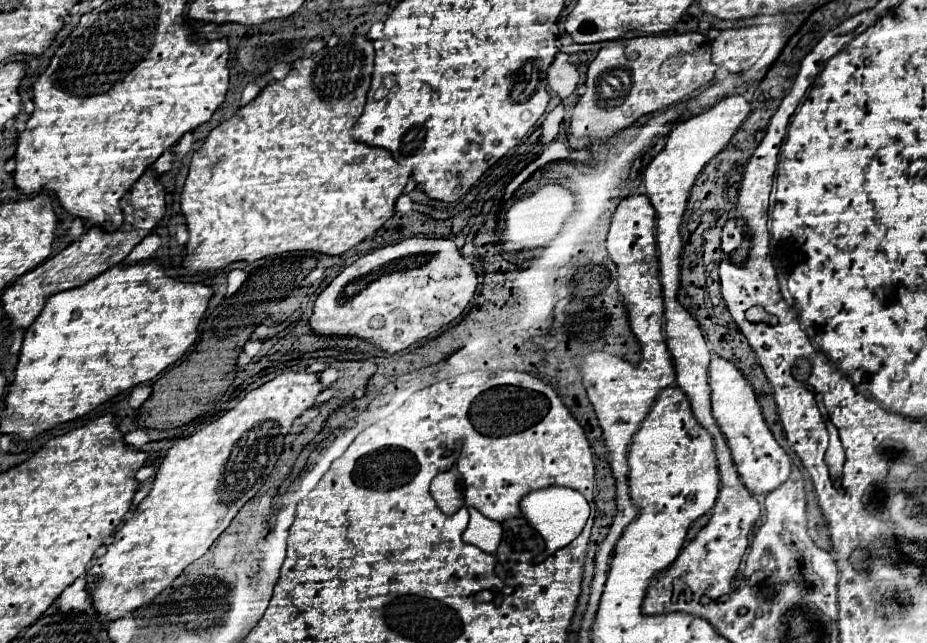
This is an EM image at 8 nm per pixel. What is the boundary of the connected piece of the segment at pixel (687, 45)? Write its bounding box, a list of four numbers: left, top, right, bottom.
[571,31,717,141]

